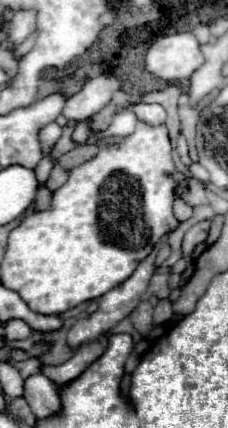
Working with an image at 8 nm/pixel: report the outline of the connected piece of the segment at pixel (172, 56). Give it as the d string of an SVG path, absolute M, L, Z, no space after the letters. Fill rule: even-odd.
M190 31L164 35L146 53L146 69L164 81L190 79L202 63L200 43Z

